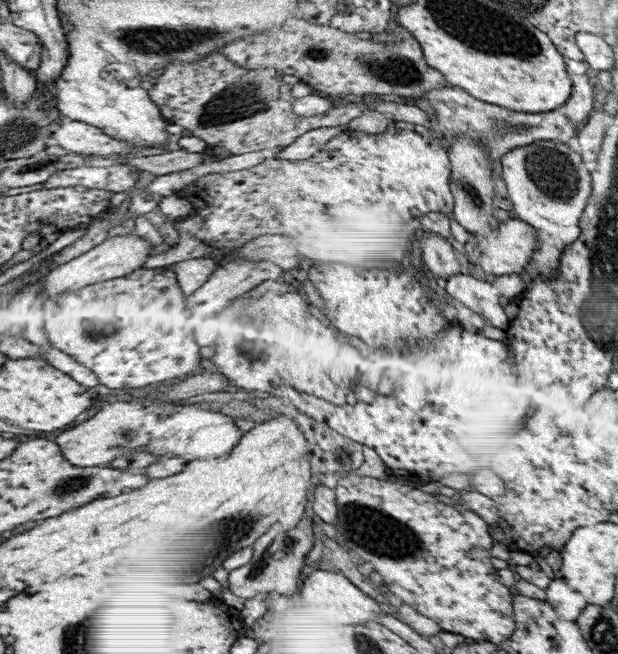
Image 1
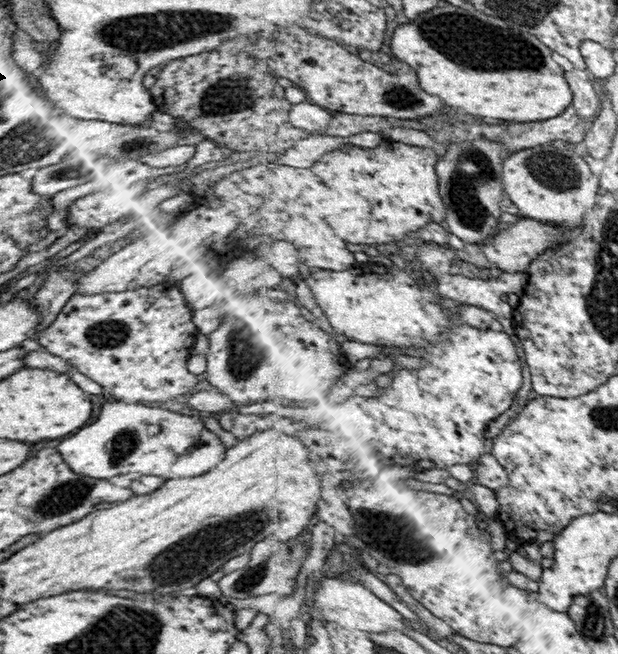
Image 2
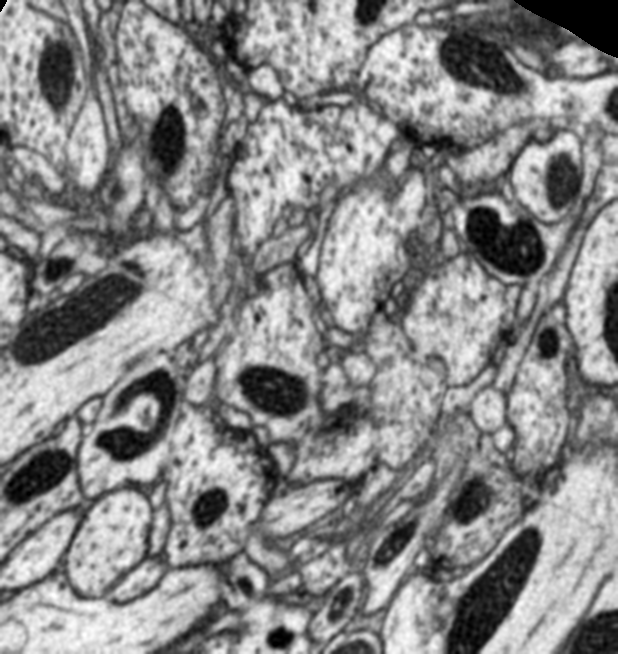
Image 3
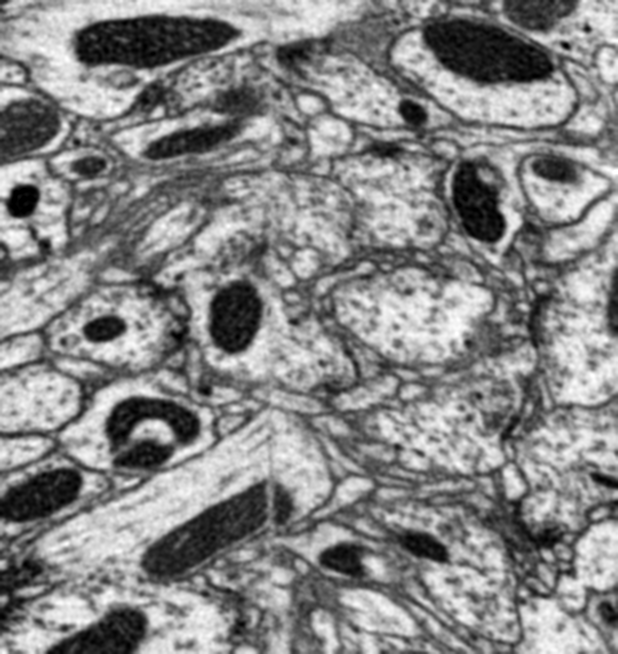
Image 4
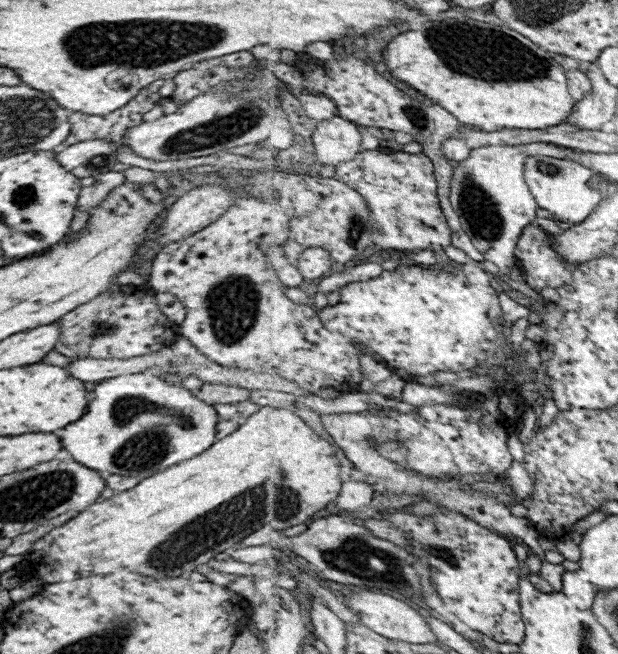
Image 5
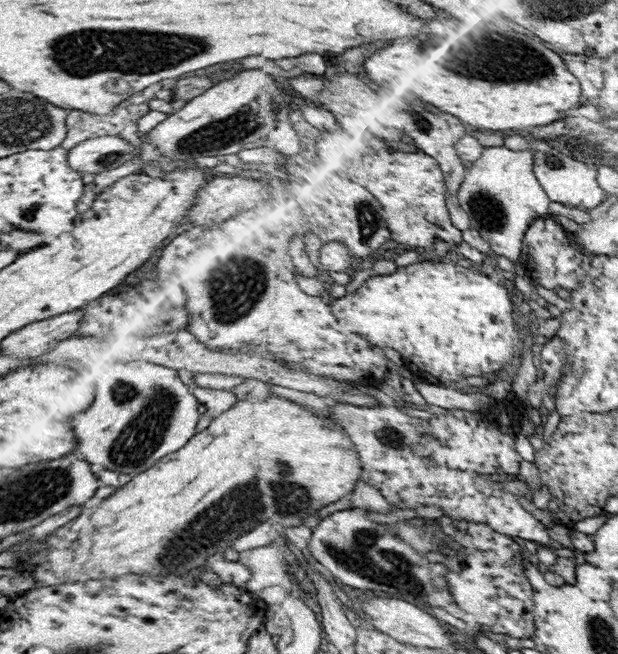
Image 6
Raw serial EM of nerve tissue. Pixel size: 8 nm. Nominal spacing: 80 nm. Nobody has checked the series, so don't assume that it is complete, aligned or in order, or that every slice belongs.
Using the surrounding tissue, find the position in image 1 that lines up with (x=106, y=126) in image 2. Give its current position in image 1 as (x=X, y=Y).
(x=105, y=129)

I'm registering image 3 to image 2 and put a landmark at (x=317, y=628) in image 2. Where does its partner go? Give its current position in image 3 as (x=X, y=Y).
(x=50, y=184)

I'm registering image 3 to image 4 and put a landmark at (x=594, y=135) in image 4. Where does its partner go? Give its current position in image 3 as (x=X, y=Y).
(x=612, y=168)

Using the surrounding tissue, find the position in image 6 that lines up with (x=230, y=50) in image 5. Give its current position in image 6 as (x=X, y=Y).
(x=225, y=58)

